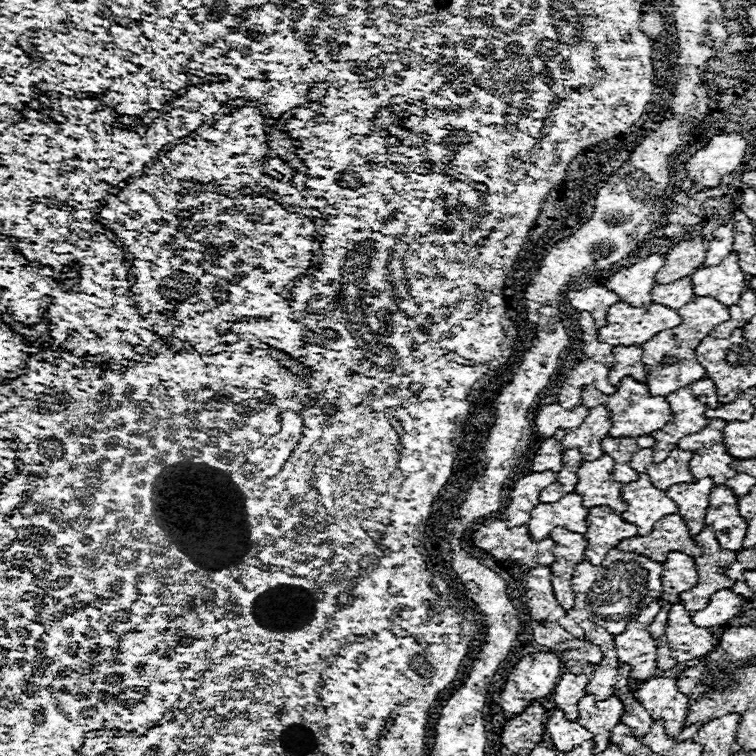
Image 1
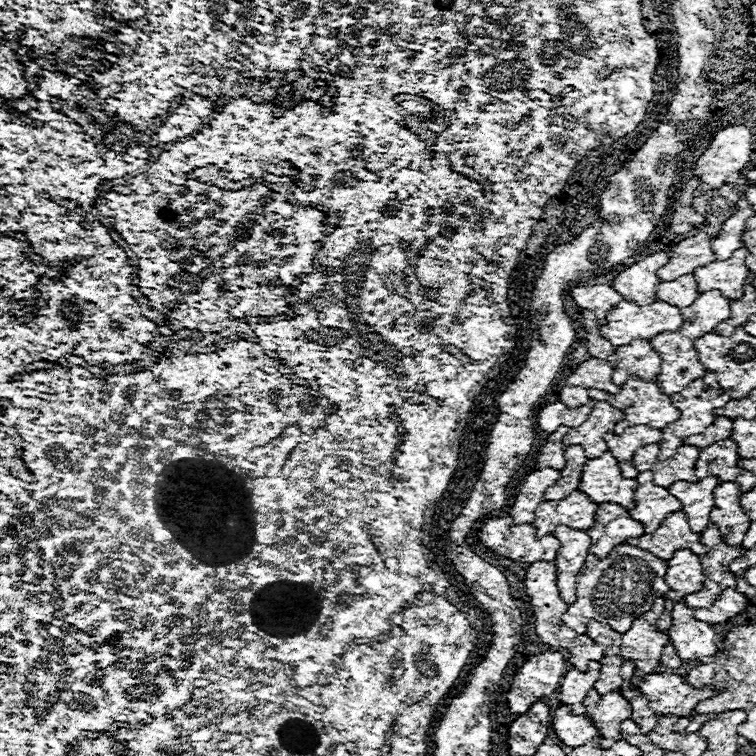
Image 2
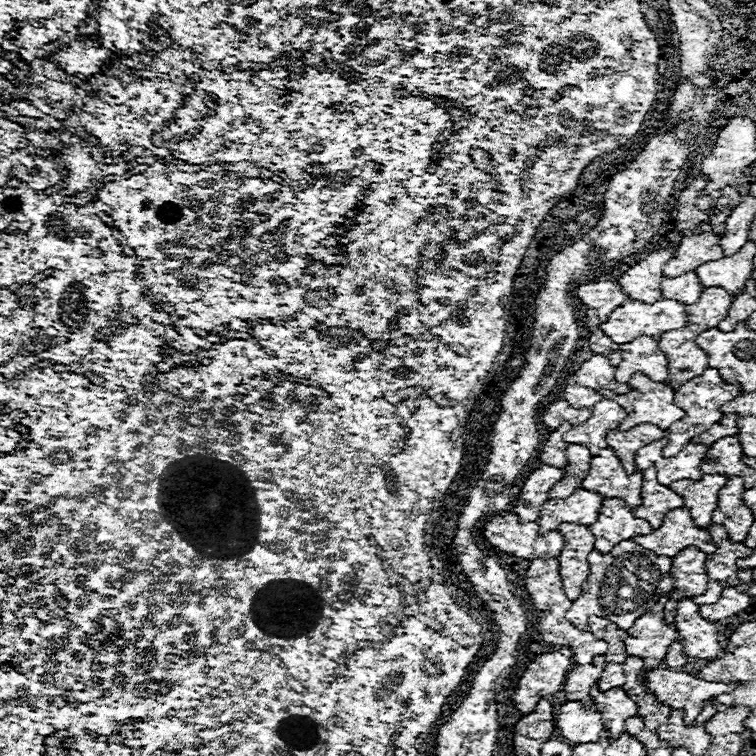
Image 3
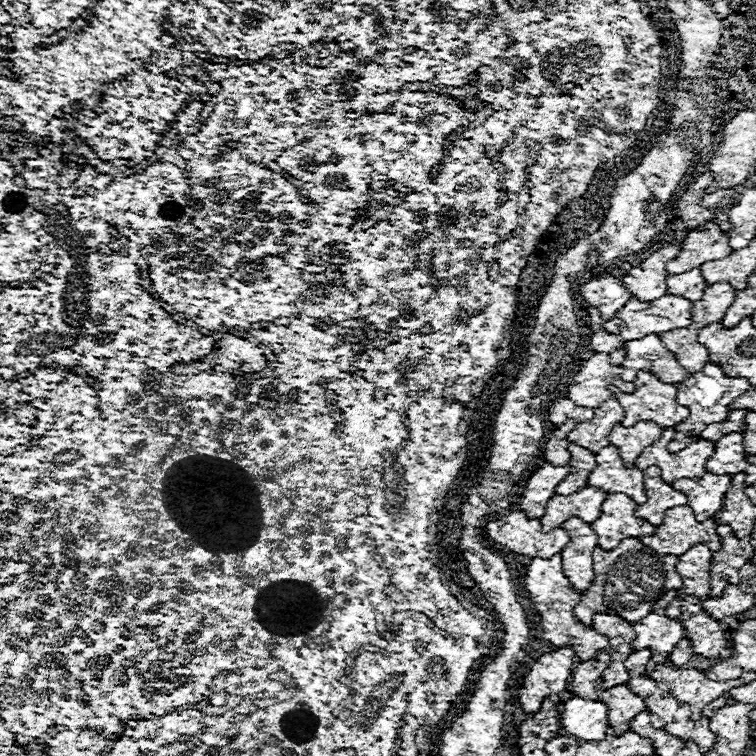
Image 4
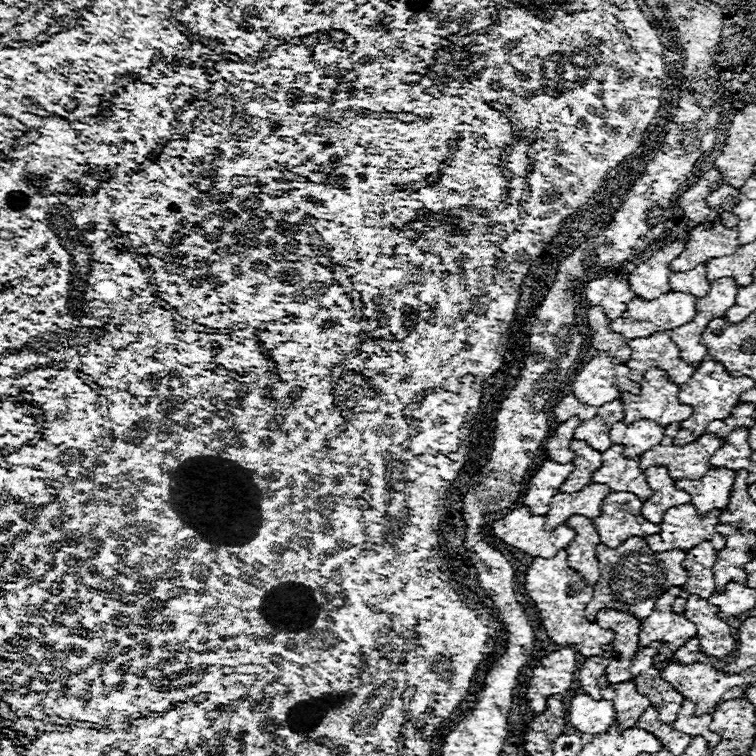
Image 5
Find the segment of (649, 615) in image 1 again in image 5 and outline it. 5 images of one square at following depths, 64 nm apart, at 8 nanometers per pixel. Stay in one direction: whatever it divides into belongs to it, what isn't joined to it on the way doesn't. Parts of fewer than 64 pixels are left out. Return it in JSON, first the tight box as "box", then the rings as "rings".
{"box":[640,606,696,664],"rings":[[[672,606],[654,608],[648,618],[640,624],[640,642],[644,648],[652,642],[662,642],[660,654],[654,658],[654,664],[668,660],[688,638],[696,634],[696,626],[688,622],[682,614],[674,614]]]}

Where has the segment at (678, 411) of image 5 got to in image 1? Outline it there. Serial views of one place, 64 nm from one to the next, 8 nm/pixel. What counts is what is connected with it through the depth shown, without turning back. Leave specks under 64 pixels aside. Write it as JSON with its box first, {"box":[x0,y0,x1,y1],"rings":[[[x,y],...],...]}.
{"box":[582,378,672,438],"rings":[[[622,378],[620,384],[616,386],[616,392],[614,394],[602,394],[600,390],[592,388],[592,386],[584,386],[582,388],[582,396],[584,396],[584,406],[588,410],[596,408],[596,406],[608,406],[608,412],[610,412],[610,422],[612,422],[612,428],[608,432],[608,436],[612,438],[638,438],[642,434],[652,434],[656,430],[660,430],[664,424],[668,424],[672,420],[672,412],[670,412],[670,406],[666,402],[666,398],[660,398],[660,396],[648,396],[648,386],[636,382],[634,378]]]}

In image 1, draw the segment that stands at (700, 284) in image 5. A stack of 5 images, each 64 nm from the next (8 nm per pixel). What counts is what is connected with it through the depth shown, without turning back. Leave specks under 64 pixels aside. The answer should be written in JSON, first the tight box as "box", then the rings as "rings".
{"box":[652,278,694,308],"rings":[[[680,278],[672,284],[656,284],[652,288],[652,302],[668,306],[668,308],[682,308],[688,302],[694,300],[694,292],[692,292],[692,278]]]}

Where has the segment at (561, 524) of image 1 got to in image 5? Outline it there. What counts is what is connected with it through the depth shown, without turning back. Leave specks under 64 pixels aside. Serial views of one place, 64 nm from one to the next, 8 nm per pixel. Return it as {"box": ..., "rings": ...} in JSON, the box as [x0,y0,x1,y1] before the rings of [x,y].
{"box":[546,484,612,530],"rings":[[[590,484],[584,486],[584,490],[578,490],[576,494],[556,494],[556,498],[552,498],[548,514],[546,518],[546,530],[554,530],[556,526],[564,524],[570,516],[580,514],[586,516],[590,520],[600,516],[600,506],[602,500],[610,494],[612,490],[608,490],[608,486],[600,486],[600,484]]]}

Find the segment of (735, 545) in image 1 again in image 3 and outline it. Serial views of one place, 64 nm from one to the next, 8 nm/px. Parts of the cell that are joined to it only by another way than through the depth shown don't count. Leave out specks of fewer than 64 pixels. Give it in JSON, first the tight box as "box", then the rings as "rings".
{"box":[712,478,754,542],"rings":[[[730,478],[718,494],[718,508],[712,512],[712,522],[726,528],[732,542],[742,542],[754,522],[750,508],[742,500],[744,484],[740,478]]]}

